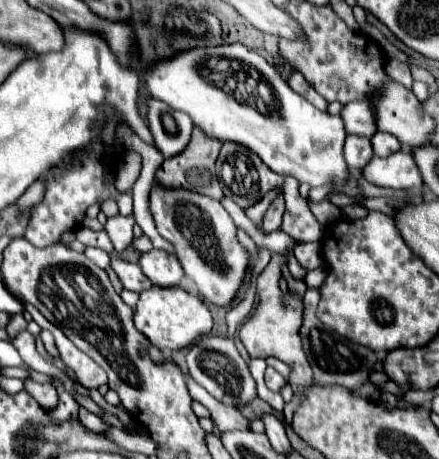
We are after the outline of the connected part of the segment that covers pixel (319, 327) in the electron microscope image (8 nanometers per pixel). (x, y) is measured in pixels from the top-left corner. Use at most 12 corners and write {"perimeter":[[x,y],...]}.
{"perimeter":[[307,287],[303,351],[315,383],[357,389],[377,353],[319,323],[319,289]]}

